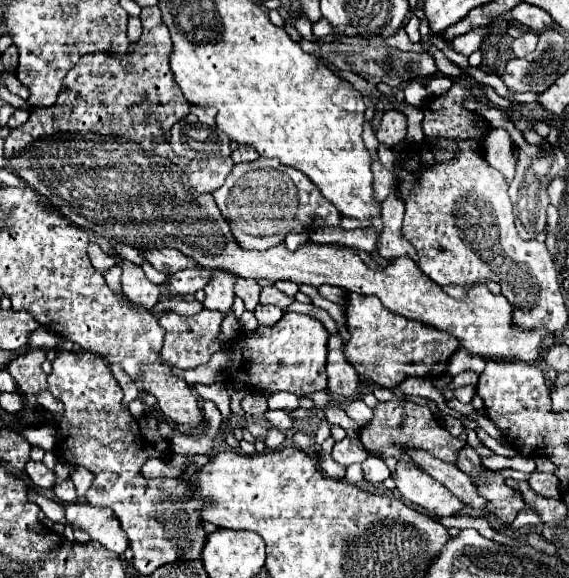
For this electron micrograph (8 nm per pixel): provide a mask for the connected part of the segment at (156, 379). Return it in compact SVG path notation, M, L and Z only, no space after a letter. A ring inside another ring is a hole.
M163 363L147 365L147 369L143 369L143 381L131 381L131 377L127 377L127 373L123 373L123 369L119 369L119 365L111 365L111 371L113 371L115 379L119 381L119 385L125 393L123 405L129 405L133 399L137 399L137 391L147 391L147 393L153 393L157 397L157 403L159 403L163 415L167 419L171 419L175 425L189 425L193 431L203 431L205 429L207 421L205 421L203 409L197 403L195 393L191 391L191 387L183 379L169 375L171 373L169 365L163 365Z

